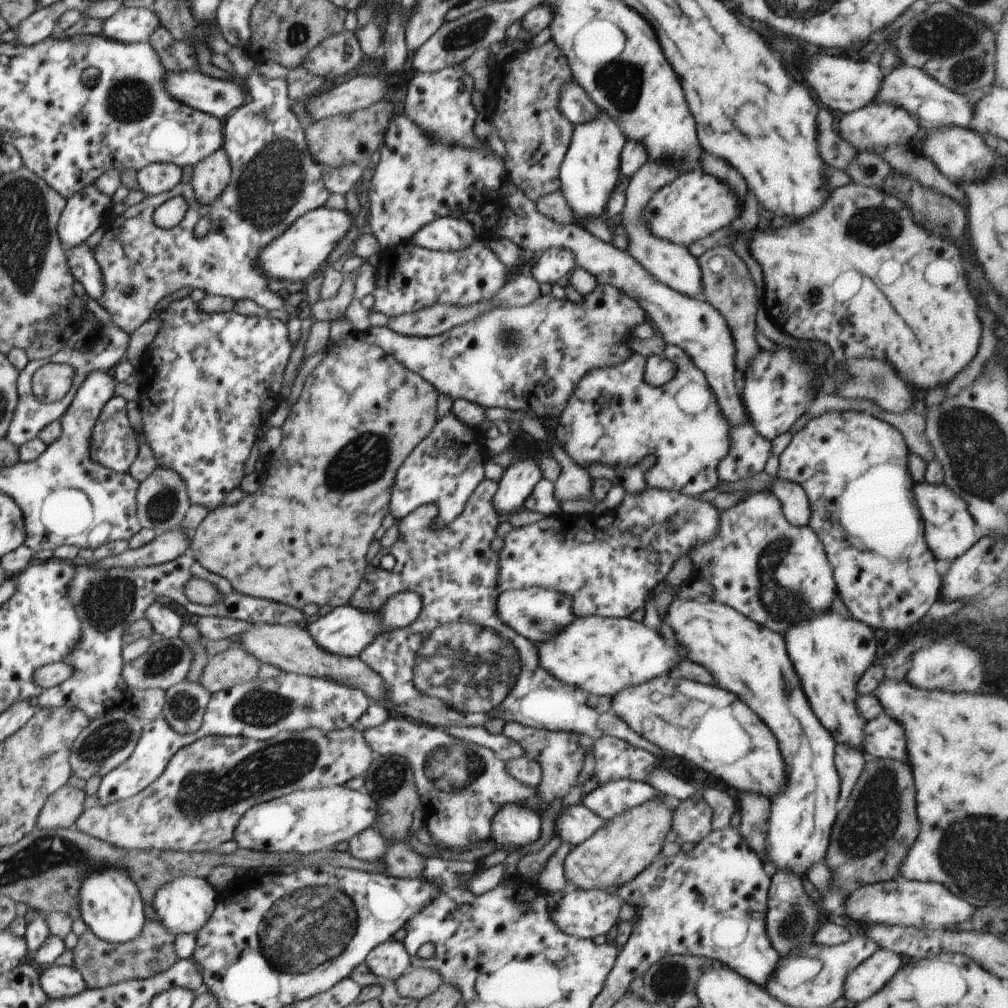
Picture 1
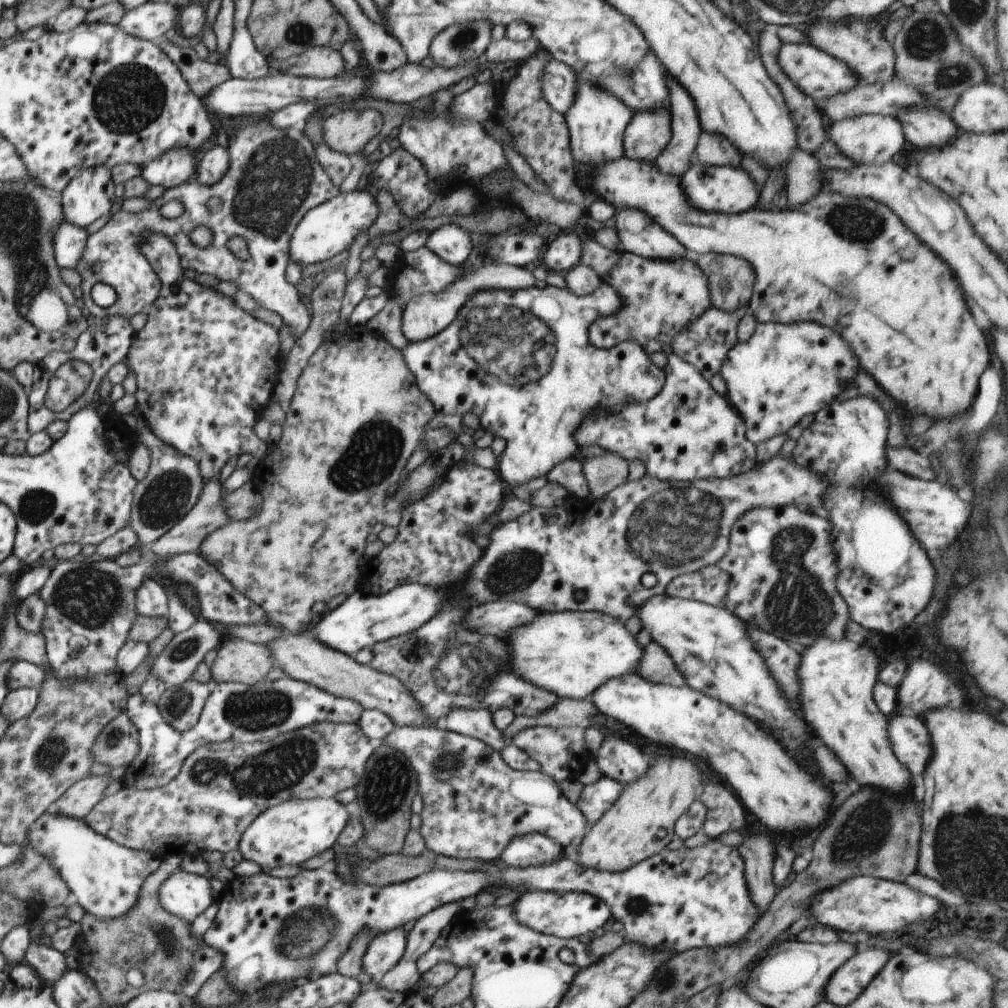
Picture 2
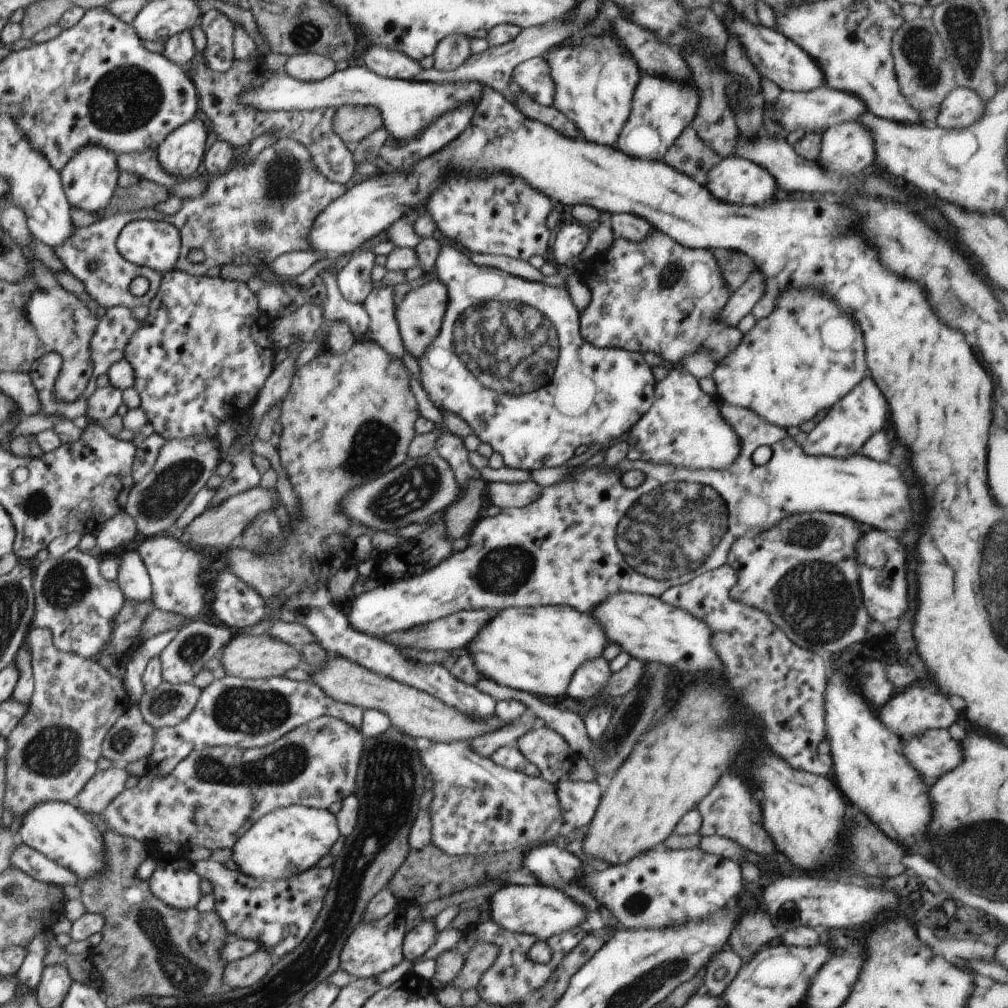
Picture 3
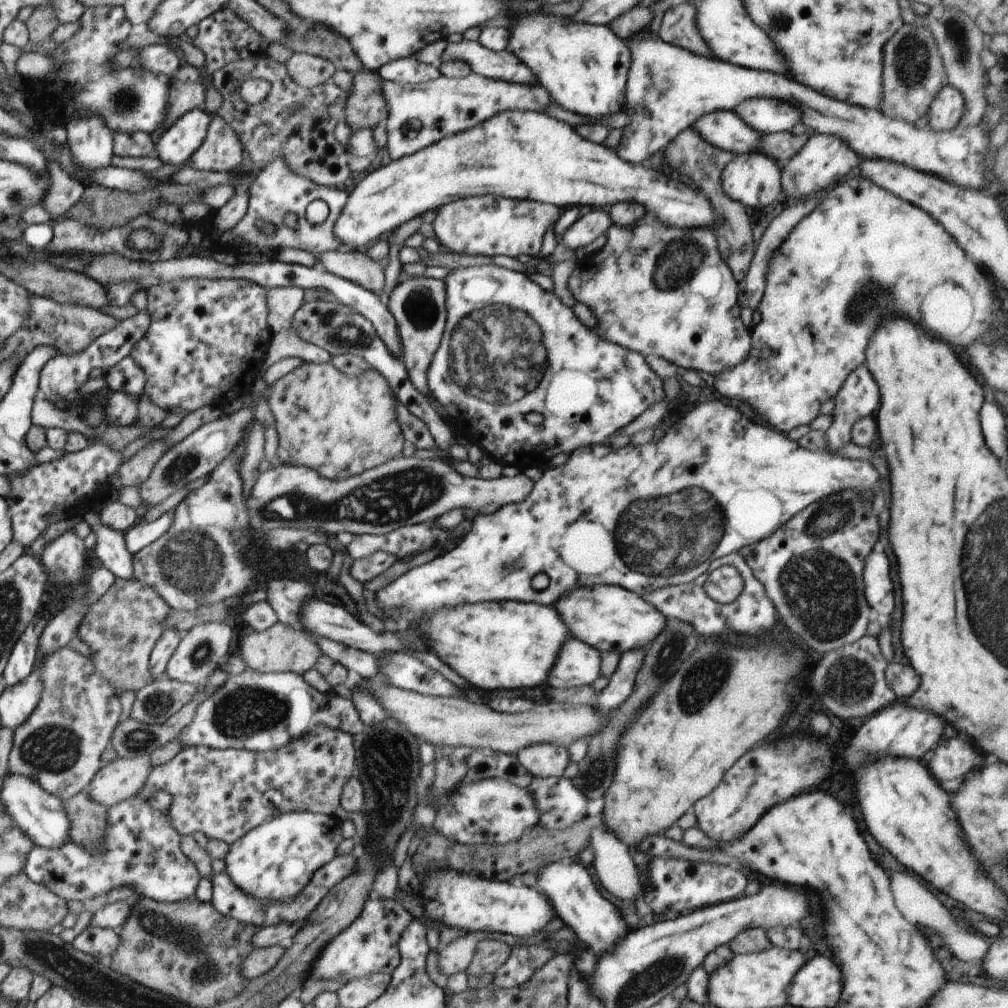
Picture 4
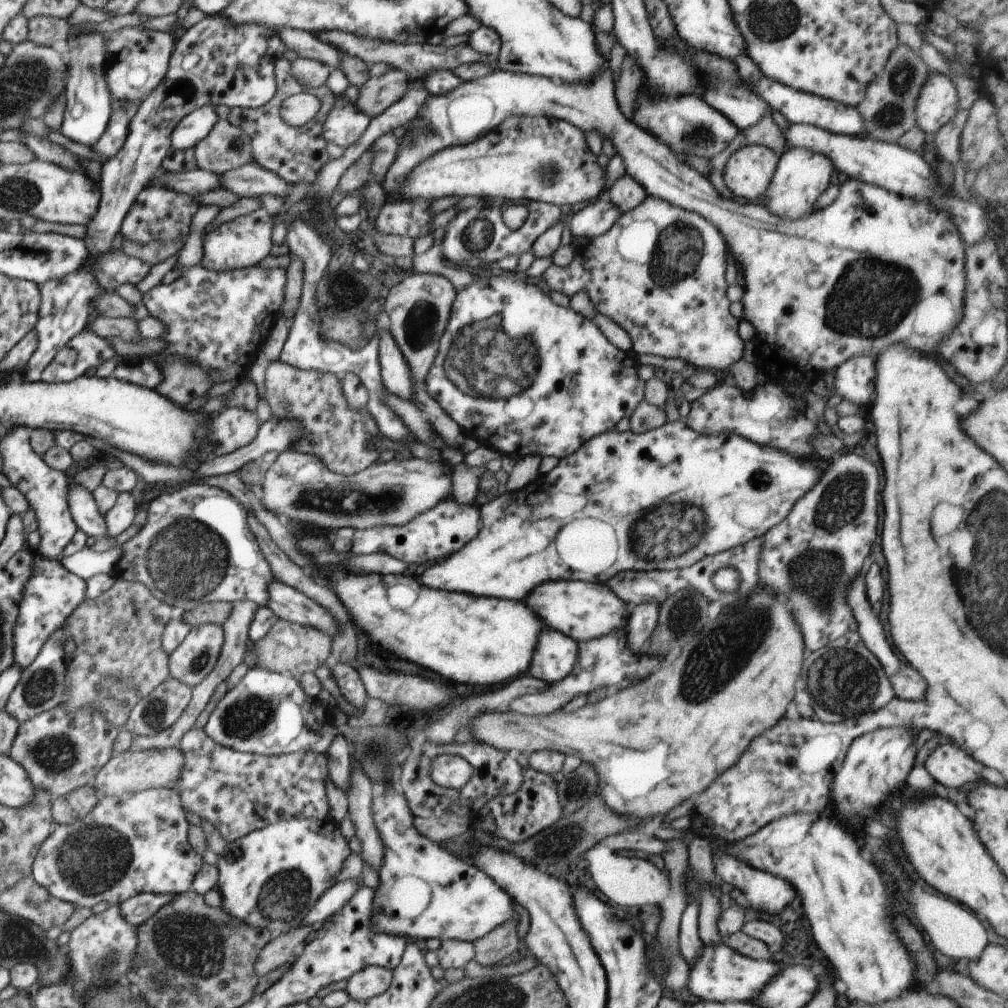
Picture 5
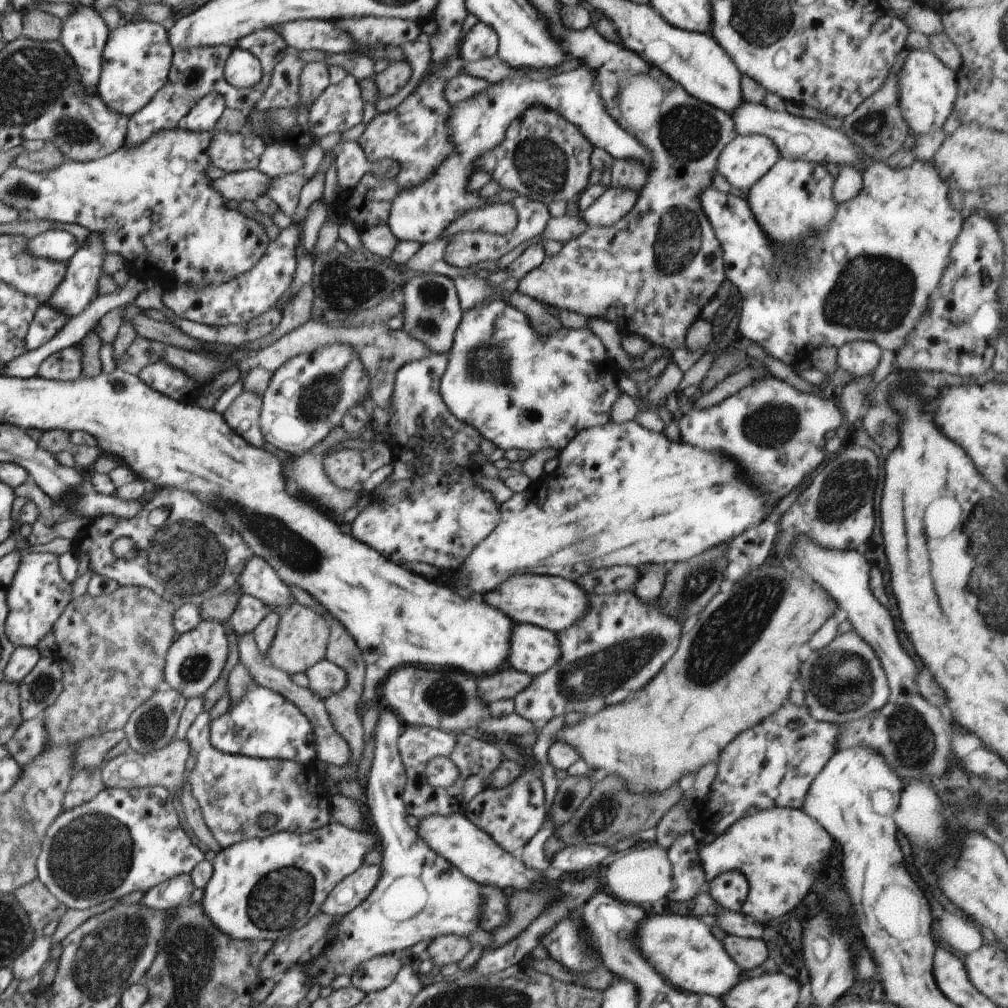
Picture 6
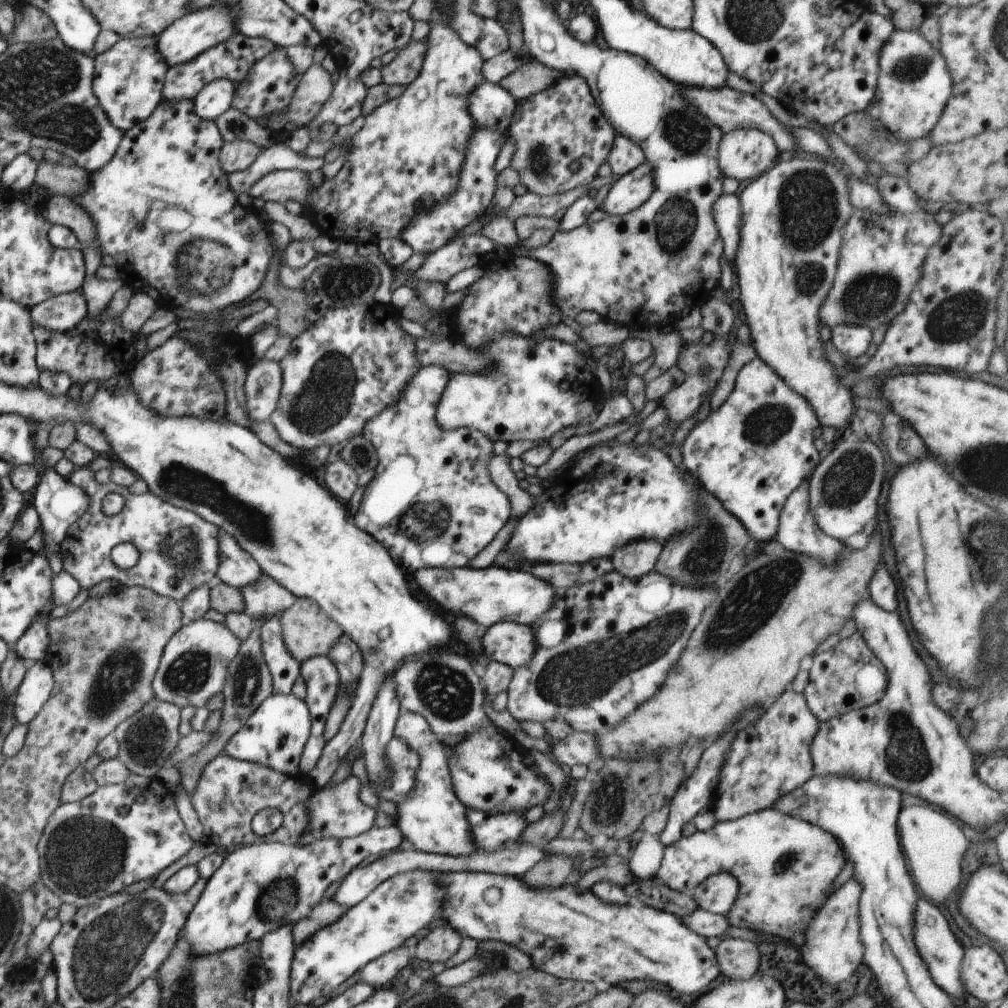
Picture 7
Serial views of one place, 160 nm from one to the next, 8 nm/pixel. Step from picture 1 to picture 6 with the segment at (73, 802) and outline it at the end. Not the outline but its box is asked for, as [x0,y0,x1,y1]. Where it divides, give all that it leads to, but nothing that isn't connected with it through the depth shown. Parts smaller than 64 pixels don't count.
[101,739,191,800]

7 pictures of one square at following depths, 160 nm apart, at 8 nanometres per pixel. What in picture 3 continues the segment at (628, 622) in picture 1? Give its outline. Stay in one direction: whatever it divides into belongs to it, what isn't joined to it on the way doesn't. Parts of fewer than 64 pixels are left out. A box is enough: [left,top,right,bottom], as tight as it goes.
[468,605,610,696]

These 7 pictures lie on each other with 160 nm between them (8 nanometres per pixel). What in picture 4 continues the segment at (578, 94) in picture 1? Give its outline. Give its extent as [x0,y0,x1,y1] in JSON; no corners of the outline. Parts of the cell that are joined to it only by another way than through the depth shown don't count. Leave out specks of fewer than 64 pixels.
[441,41,538,85]

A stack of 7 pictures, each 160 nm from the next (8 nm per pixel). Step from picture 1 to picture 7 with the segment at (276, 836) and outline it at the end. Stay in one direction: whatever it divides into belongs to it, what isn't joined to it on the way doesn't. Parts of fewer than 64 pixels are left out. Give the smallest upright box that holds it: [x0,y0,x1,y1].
[180,826,403,956]

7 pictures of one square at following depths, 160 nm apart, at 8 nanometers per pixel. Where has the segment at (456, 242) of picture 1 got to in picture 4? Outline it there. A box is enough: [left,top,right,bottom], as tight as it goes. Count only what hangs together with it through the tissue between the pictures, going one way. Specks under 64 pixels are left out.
[427,263,665,471]

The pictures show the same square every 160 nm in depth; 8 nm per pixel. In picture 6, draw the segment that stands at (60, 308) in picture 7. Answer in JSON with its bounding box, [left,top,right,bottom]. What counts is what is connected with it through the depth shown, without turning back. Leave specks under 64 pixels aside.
[25,303,69,350]

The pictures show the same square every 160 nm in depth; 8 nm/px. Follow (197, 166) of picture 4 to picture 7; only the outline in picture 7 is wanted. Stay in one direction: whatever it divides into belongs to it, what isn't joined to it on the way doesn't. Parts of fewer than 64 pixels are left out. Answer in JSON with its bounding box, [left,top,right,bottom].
[219,140,262,175]

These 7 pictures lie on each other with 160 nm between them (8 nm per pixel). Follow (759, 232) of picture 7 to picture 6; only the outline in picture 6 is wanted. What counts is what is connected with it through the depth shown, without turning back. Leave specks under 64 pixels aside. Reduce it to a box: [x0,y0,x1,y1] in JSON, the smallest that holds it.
[745,157,838,248]

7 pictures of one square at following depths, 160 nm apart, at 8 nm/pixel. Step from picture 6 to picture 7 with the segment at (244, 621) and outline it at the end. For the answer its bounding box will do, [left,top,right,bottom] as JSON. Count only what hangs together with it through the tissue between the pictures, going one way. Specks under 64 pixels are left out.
[241,573,297,620]

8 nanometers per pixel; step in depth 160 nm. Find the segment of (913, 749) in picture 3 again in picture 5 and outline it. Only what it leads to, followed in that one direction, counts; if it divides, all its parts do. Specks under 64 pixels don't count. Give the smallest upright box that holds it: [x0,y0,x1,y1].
[926,744,984,788]

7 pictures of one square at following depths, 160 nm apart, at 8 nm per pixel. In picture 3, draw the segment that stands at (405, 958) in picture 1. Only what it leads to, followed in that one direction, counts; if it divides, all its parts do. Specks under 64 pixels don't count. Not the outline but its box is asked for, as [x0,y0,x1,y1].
[339,910,407,979]

